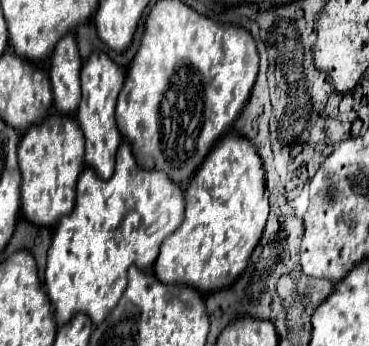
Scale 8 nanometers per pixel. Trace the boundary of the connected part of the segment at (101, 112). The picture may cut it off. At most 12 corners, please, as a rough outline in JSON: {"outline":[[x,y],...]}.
{"outline":[[103,51],[81,69],[85,165],[113,175],[125,71]]}

